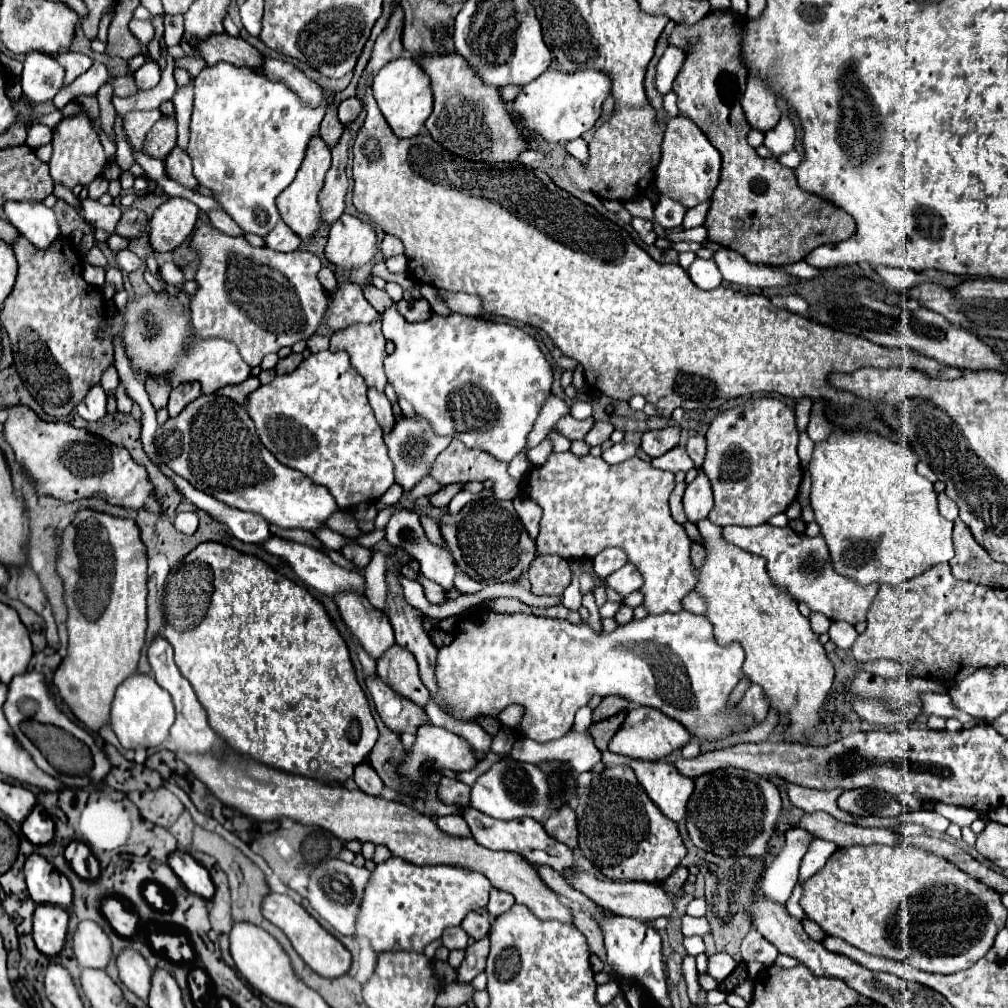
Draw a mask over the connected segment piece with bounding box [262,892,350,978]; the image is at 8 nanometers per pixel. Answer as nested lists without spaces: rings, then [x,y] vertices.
[[[266,894],[262,902],[262,914],[266,920],[270,920],[274,926],[278,926],[288,940],[292,942],[294,950],[300,954],[300,958],[320,976],[324,978],[336,978],[348,972],[350,968],[350,952],[332,936],[328,934],[300,904],[296,904],[288,894]]]

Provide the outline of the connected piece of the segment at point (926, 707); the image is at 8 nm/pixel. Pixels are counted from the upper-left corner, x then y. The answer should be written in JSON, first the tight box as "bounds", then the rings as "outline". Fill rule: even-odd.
{"bounds":[910,693,974,728],"outline":[[[926,693],[921,694],[920,699],[922,700],[922,714],[918,716],[918,720],[914,724],[910,724],[910,728],[925,728],[925,723],[930,715],[937,715],[943,718],[954,718],[961,724],[966,724],[974,721],[974,718],[958,710],[951,700],[950,696],[946,694],[932,694]]]}

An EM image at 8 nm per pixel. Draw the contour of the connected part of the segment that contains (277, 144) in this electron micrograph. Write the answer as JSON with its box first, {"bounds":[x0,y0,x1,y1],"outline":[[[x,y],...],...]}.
{"bounds":[188,62,326,236],"outline":[[[226,62],[206,66],[194,80],[196,98],[190,124],[188,156],[192,158],[192,172],[198,184],[212,190],[212,198],[228,212],[234,222],[244,230],[258,236],[266,236],[280,220],[276,208],[276,196],[294,180],[304,156],[308,142],[318,136],[320,122],[326,106],[306,106],[298,94],[280,82],[264,78],[252,68],[238,68]]]}

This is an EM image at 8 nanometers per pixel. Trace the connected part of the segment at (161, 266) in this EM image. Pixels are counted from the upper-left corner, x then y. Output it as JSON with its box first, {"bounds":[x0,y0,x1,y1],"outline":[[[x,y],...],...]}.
{"bounds":[154,254,184,286],"outline":[[[154,254],[154,256],[158,260],[158,270],[160,270],[162,280],[174,286],[182,286],[184,276],[182,276],[182,270],[172,262],[172,254]]]}

